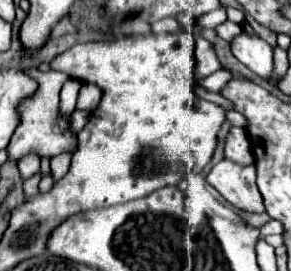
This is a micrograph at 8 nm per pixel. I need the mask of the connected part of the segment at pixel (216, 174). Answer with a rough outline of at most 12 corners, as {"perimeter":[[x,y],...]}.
{"perimeter":[[222,159],[208,183],[234,207],[264,213],[254,163]]}

